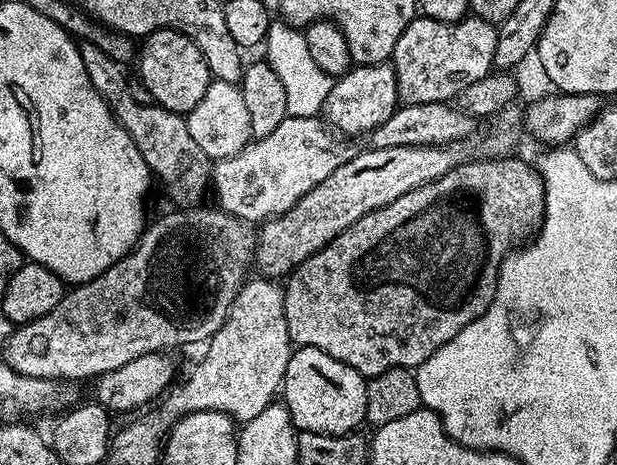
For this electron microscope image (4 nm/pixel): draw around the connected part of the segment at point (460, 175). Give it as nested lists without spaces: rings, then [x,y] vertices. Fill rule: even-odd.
[[[518,158],[471,159],[468,163],[462,163],[456,169],[444,173],[444,177],[428,185],[420,185],[412,189],[412,193],[404,193],[404,197],[396,197],[396,201],[360,217],[356,225],[348,225],[348,229],[344,229],[344,233],[324,245],[324,249],[320,249],[315,255],[308,257],[308,261],[295,267],[284,283],[284,317],[288,321],[291,344],[320,349],[328,353],[328,357],[344,361],[367,377],[379,375],[393,367],[416,369],[424,361],[428,361],[428,357],[432,357],[432,353],[436,353],[440,345],[452,341],[452,337],[456,337],[460,329],[476,321],[485,313],[488,305],[492,305],[498,284],[498,271],[501,270],[506,256],[541,228],[542,218],[546,216],[546,186],[542,183],[537,166],[530,164],[529,167],[524,160]]]

